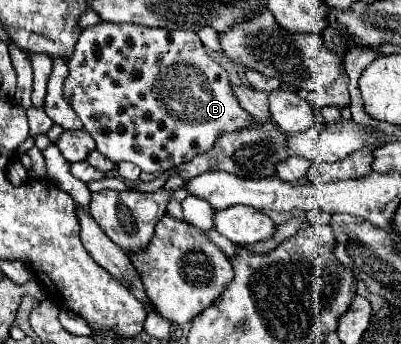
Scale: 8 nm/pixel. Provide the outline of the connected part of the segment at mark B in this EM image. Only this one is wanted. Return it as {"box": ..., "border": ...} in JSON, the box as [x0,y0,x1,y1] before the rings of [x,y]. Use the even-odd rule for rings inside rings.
{"box":[63,23,251,173],"border":[[[99,23],[83,29],[67,67],[69,77],[63,93],[75,107],[85,131],[95,139],[97,149],[113,163],[131,161],[145,173],[169,171],[171,167],[191,161],[195,155],[209,151],[221,133],[231,133],[251,123],[251,117],[239,107],[231,91],[225,69],[205,51],[193,31]],[[169,69],[175,69],[171,77]]]}

